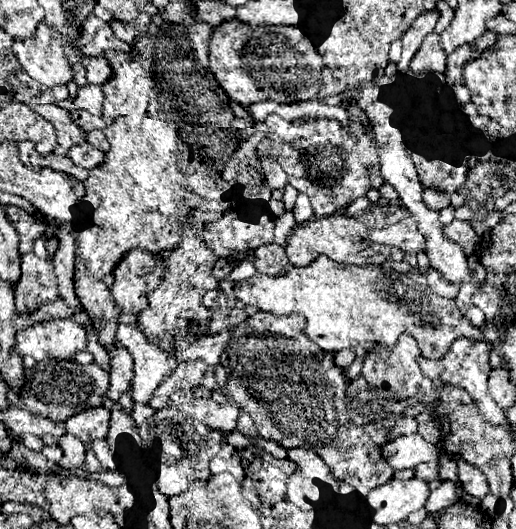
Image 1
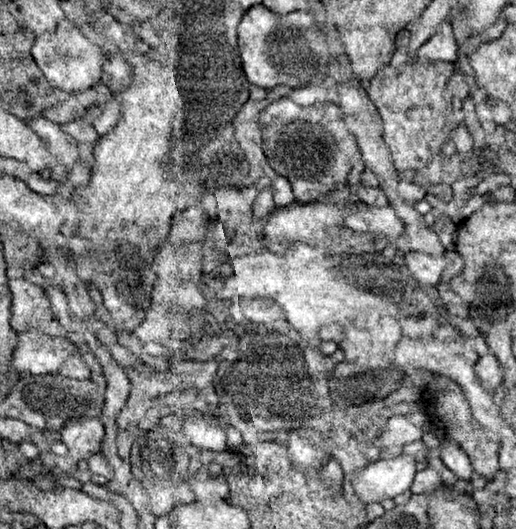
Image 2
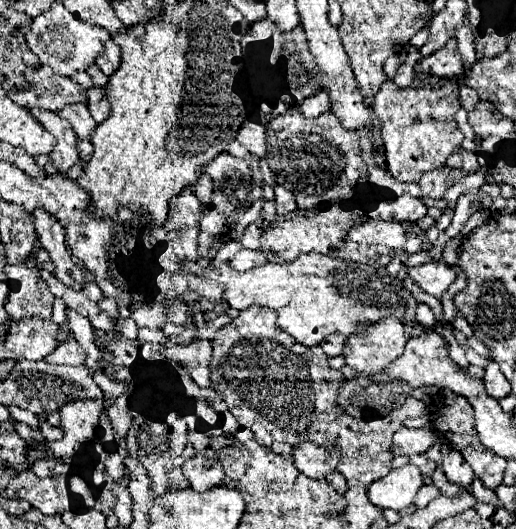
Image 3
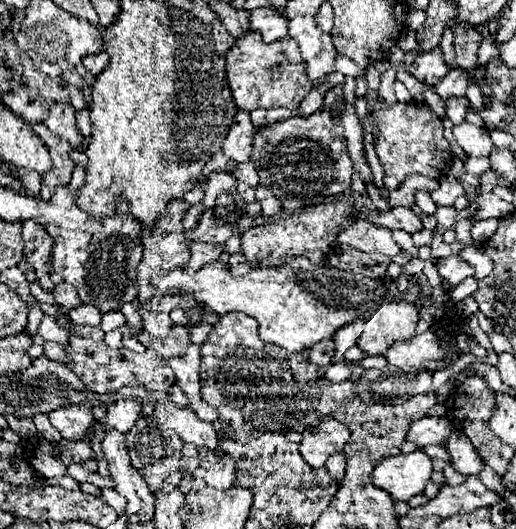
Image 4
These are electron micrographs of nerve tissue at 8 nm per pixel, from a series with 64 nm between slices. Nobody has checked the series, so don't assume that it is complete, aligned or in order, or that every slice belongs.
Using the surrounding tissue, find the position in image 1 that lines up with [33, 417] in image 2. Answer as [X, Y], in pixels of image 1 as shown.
[37, 407]

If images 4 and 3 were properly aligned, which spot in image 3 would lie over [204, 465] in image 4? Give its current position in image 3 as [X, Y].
[209, 449]

